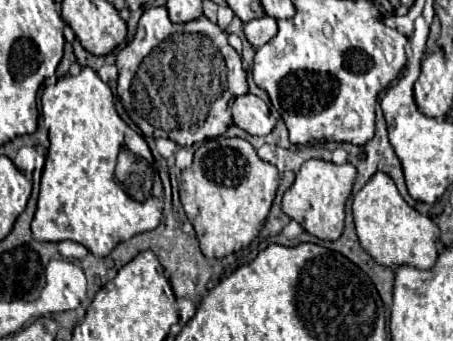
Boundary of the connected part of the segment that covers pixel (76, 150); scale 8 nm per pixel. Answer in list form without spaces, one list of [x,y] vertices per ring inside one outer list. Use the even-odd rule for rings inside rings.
[[[83,68],[77,76],[67,74],[59,78],[57,84],[46,86],[41,96],[41,110],[43,122],[49,126],[50,146],[41,177],[37,212],[31,224],[33,236],[45,242],[73,240],[95,256],[107,256],[119,242],[157,228],[163,219],[164,195],[159,176],[153,183],[155,172],[149,166],[154,162],[151,150],[147,142],[119,118],[113,92],[97,72]]]

